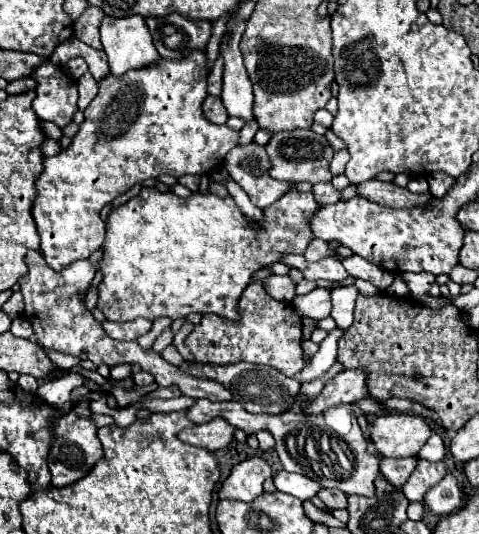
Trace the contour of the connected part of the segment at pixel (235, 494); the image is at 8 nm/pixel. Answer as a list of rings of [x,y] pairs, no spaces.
[[[260,457],[246,459],[232,467],[230,475],[226,477],[226,481],[222,483],[222,487],[218,491],[218,497],[220,499],[252,501],[260,493],[264,493],[262,483],[268,477],[272,477],[272,469],[264,459],[260,459]]]

